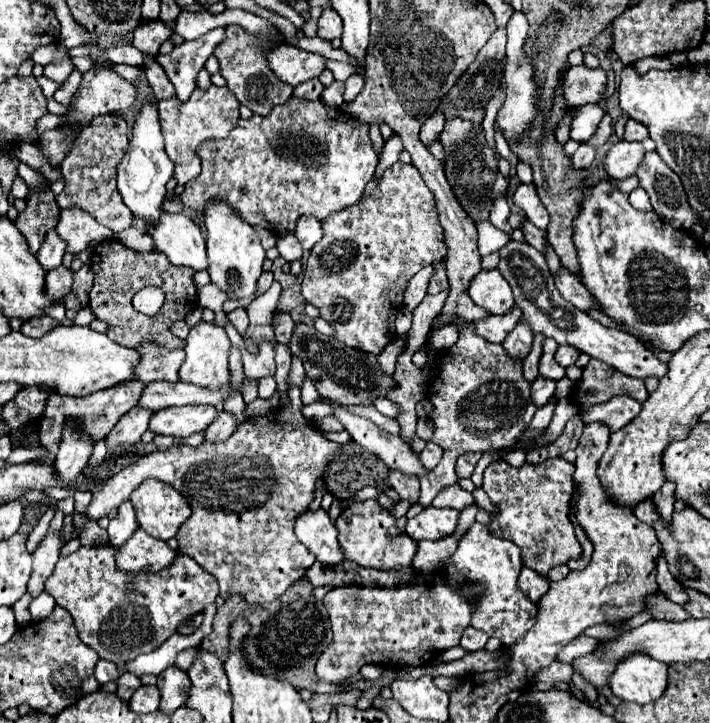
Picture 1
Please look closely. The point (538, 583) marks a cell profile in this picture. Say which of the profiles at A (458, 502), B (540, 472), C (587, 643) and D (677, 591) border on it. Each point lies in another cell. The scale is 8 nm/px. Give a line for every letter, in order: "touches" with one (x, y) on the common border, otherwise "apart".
A: apart
B: touches (535, 570)
C: apart
D: apart

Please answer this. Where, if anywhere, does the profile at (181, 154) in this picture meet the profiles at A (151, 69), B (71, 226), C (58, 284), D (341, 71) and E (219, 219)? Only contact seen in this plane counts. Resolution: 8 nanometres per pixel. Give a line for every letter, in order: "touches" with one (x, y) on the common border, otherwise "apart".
A: touches (166, 98)
B: apart
C: apart
D: apart
E: apart

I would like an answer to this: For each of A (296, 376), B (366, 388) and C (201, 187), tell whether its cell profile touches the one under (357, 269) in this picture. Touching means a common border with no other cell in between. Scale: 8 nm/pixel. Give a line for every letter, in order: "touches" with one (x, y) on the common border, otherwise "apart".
A: apart
B: touches (353, 347)
C: touches (341, 209)

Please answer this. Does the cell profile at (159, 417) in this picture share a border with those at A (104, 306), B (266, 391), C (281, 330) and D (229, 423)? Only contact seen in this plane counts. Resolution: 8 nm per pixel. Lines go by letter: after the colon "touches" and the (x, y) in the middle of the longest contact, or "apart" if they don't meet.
A: apart
B: apart
C: apart
D: touches (212, 422)

